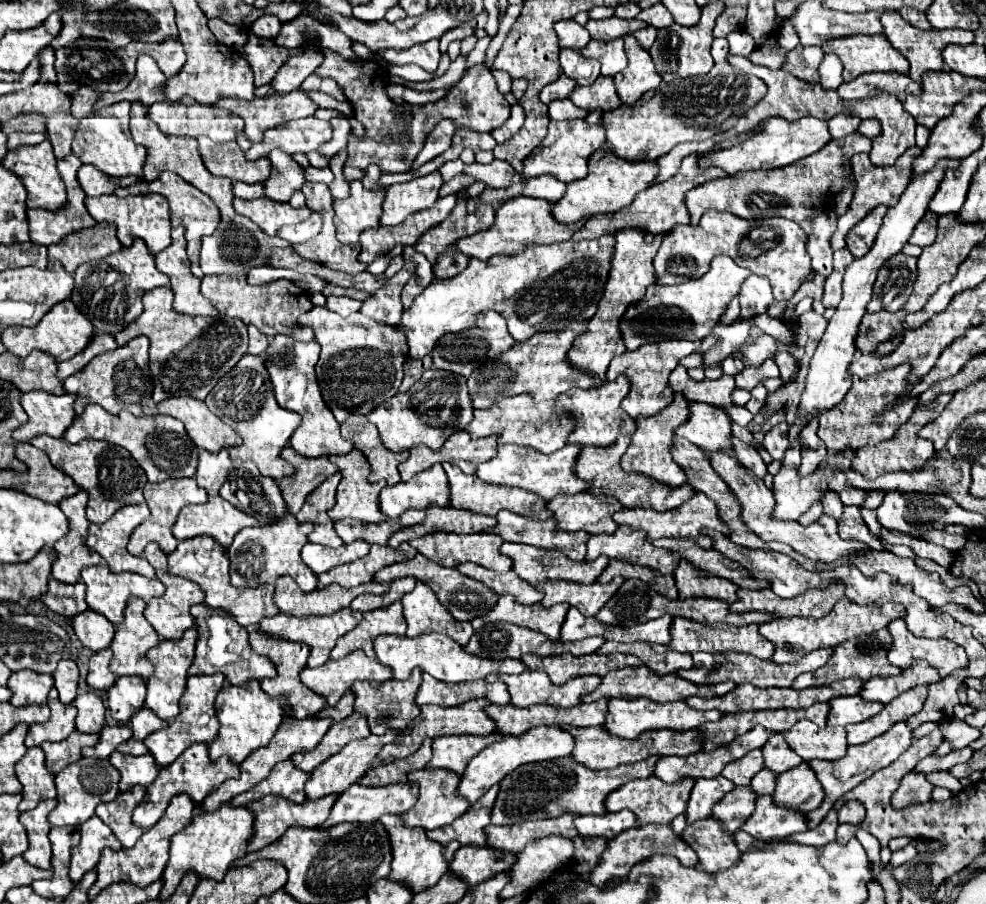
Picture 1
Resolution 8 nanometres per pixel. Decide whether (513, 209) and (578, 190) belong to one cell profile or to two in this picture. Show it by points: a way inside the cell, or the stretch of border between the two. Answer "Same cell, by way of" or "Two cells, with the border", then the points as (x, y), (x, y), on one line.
Two cells, with the border (551, 203), (551, 211), (554, 215), (554, 220), (556, 220), (556, 222), (561, 222), (569, 226), (572, 226)

